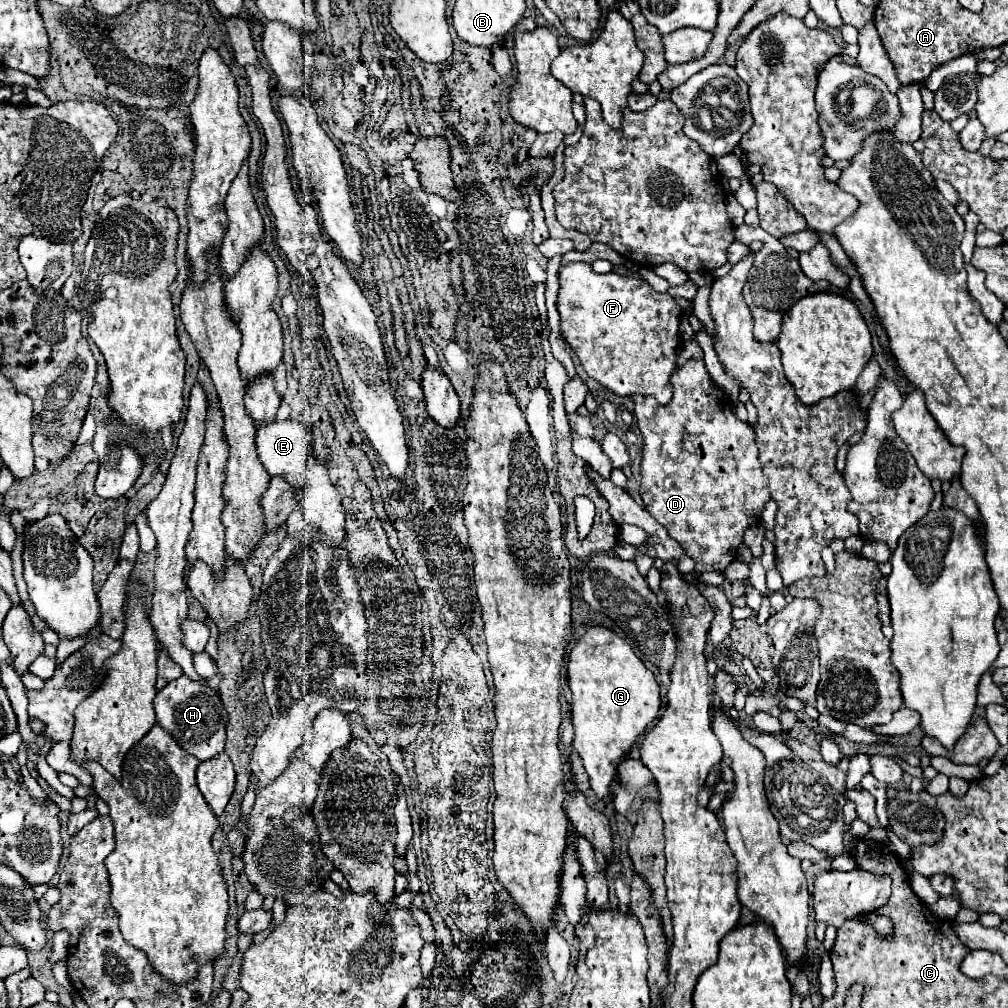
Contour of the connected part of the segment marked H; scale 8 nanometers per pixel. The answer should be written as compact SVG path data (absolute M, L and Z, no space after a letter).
M182 674L156 694L154 710L156 710L156 724L168 730L168 734L176 738L178 746L184 752L196 756L198 760L210 760L224 750L228 712L224 710L222 698L216 688L202 682L192 682L192 678Z

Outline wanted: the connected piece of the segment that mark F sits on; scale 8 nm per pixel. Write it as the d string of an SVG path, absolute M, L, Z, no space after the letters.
M568 262L558 268L558 314L560 332L568 346L578 356L582 368L598 384L614 392L616 396L654 396L656 402L668 404L672 400L670 376L676 370L676 348L678 348L678 326L682 308L668 292L656 292L648 282L638 276L622 276L618 272L596 274L586 262Z

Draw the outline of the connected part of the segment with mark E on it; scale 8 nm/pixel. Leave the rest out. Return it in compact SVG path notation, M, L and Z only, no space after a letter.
M284 420L282 424L272 422L264 424L256 432L256 452L258 460L266 468L270 476L280 476L294 488L294 494L300 502L300 490L304 490L304 474L306 474L306 460L308 460L308 446L306 446L306 428L296 420Z

